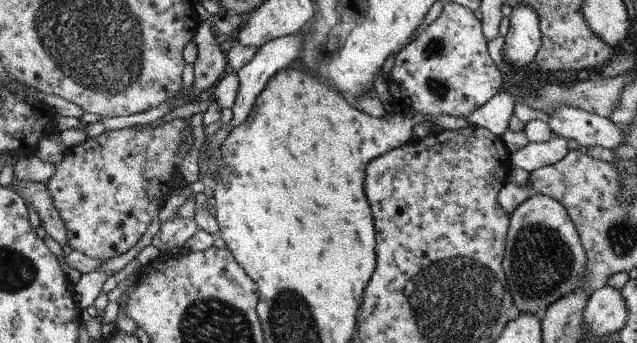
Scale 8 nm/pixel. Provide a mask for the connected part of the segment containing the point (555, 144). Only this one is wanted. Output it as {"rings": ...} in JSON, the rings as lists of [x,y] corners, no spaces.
{"rings":[[[549,138],[547,142],[529,142],[525,148],[511,154],[511,164],[530,174],[535,170],[553,165],[570,152],[565,138]]]}

